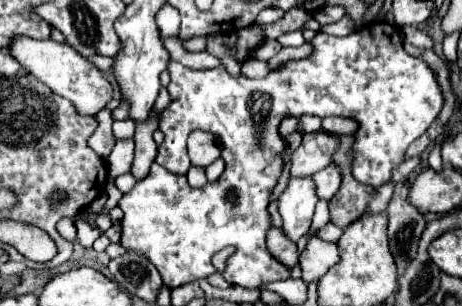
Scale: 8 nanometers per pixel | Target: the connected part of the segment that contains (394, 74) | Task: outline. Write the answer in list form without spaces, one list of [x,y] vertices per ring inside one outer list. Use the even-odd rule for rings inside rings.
[[[387,22],[367,24],[361,30],[355,30],[353,34],[343,38],[319,32],[315,36],[315,50],[309,58],[290,61],[277,70],[271,70],[265,78],[247,78],[242,74],[231,76],[223,65],[207,70],[191,70],[183,64],[169,64],[169,74],[171,106],[167,112],[161,114],[163,126],[159,126],[159,130],[165,134],[165,140],[159,146],[159,154],[155,160],[157,164],[151,166],[149,176],[137,180],[137,184],[119,200],[119,208],[123,210],[121,244],[129,250],[145,252],[147,258],[157,266],[163,284],[169,288],[177,288],[181,284],[195,282],[213,274],[215,266],[211,264],[211,256],[223,246],[235,246],[235,254],[227,258],[223,270],[225,280],[233,286],[259,288],[265,282],[291,278],[291,268],[275,260],[265,246],[265,238],[271,228],[271,216],[267,212],[267,206],[283,170],[283,138],[279,136],[279,124],[283,118],[317,114],[345,116],[357,120],[359,130],[355,134],[357,142],[353,144],[351,170],[359,182],[377,188],[391,180],[391,172],[405,160],[409,144],[415,142],[433,124],[443,106],[443,96],[433,70],[425,62],[409,56],[403,48],[399,28]],[[191,130],[211,132],[219,136],[223,146],[221,156],[225,160],[225,172],[223,176],[219,176],[219,180],[215,180],[213,184],[207,182],[203,188],[191,188],[187,184],[187,178],[175,176],[185,174],[189,168],[187,136]],[[231,190],[237,192],[237,204],[227,202],[227,194]]]

